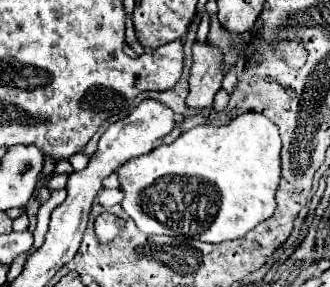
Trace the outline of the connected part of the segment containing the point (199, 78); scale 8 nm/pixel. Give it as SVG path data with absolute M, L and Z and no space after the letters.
M210 44L192 46L192 68L190 68L190 94L186 106L190 108L212 108L216 92L222 88L222 52Z

